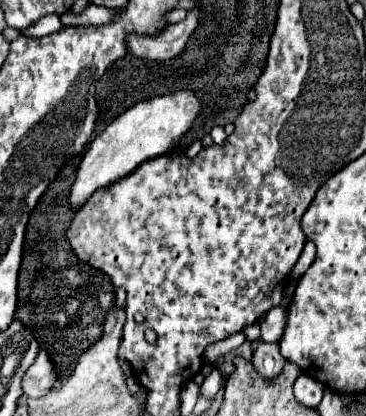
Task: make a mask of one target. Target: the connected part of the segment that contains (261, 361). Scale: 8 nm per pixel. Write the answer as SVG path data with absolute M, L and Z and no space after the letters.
M260 342L260 346L256 348L256 352L252 356L252 364L262 378L274 380L276 376L280 376L282 368L286 364L286 358L282 358L282 354L278 350L278 344Z

